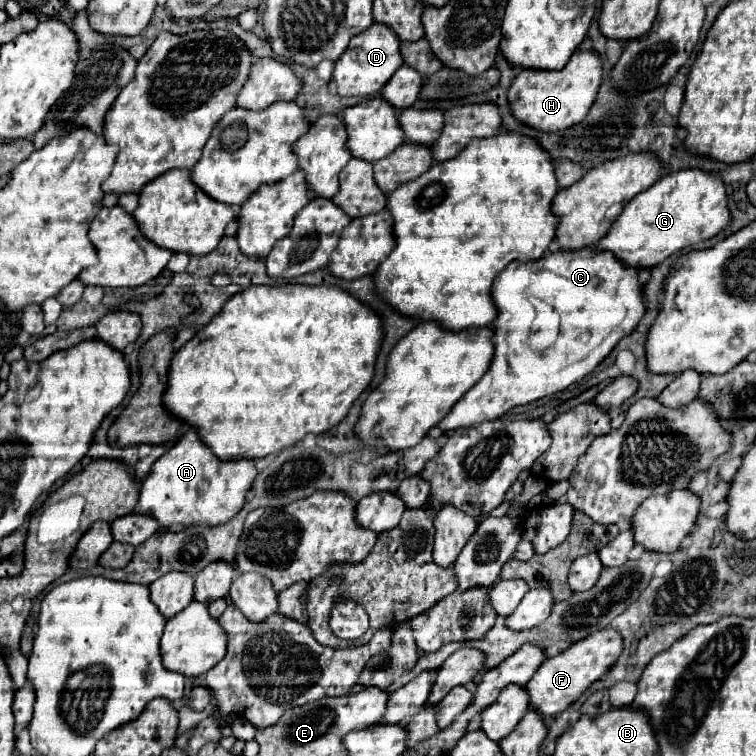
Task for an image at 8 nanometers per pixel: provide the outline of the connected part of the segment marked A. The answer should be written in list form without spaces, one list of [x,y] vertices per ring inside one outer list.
[[[189,428],[153,466],[141,484],[137,506],[131,514],[151,516],[163,530],[179,526],[217,526],[229,522],[245,504],[245,496],[257,476],[255,462],[235,460],[221,462],[203,446],[195,428]]]

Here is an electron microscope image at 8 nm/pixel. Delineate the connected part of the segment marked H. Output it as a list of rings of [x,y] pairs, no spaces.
[[[577,50],[571,58],[569,64],[561,72],[529,72],[521,70],[515,80],[511,82],[507,90],[509,106],[513,116],[531,128],[537,128],[541,132],[559,132],[565,128],[571,128],[579,124],[601,86],[601,60],[593,50],[581,52]]]

